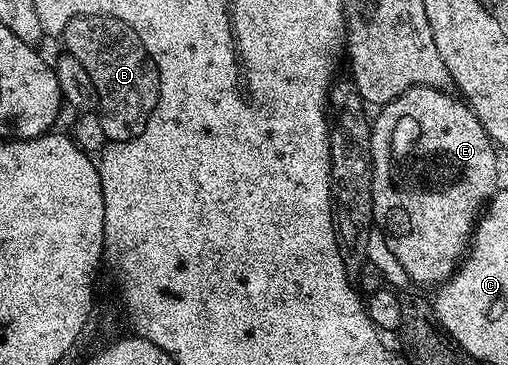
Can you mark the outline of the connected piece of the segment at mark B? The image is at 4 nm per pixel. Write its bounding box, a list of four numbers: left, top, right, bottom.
[62,16,159,141]

